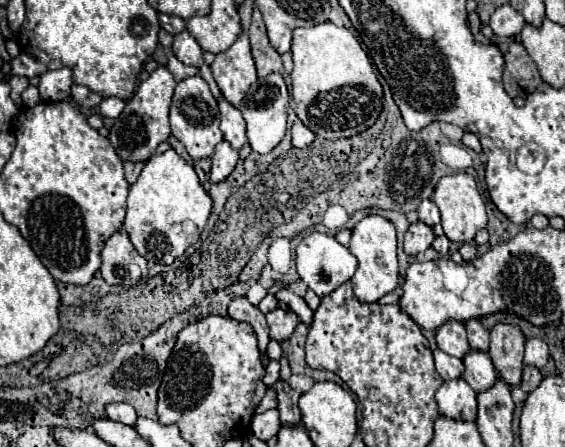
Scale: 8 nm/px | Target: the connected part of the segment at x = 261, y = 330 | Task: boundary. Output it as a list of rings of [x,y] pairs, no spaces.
[[[236,298],[236,300],[232,300],[232,304],[230,304],[230,308],[228,308],[228,314],[230,314],[230,318],[234,318],[234,320],[238,320],[238,322],[248,322],[248,324],[254,328],[254,332],[256,332],[256,336],[258,336],[258,348],[260,348],[262,364],[268,366],[270,358],[268,358],[268,354],[266,354],[266,346],[268,346],[270,338],[268,338],[268,326],[266,326],[264,314],[262,314],[258,308],[254,308],[246,298]]]

